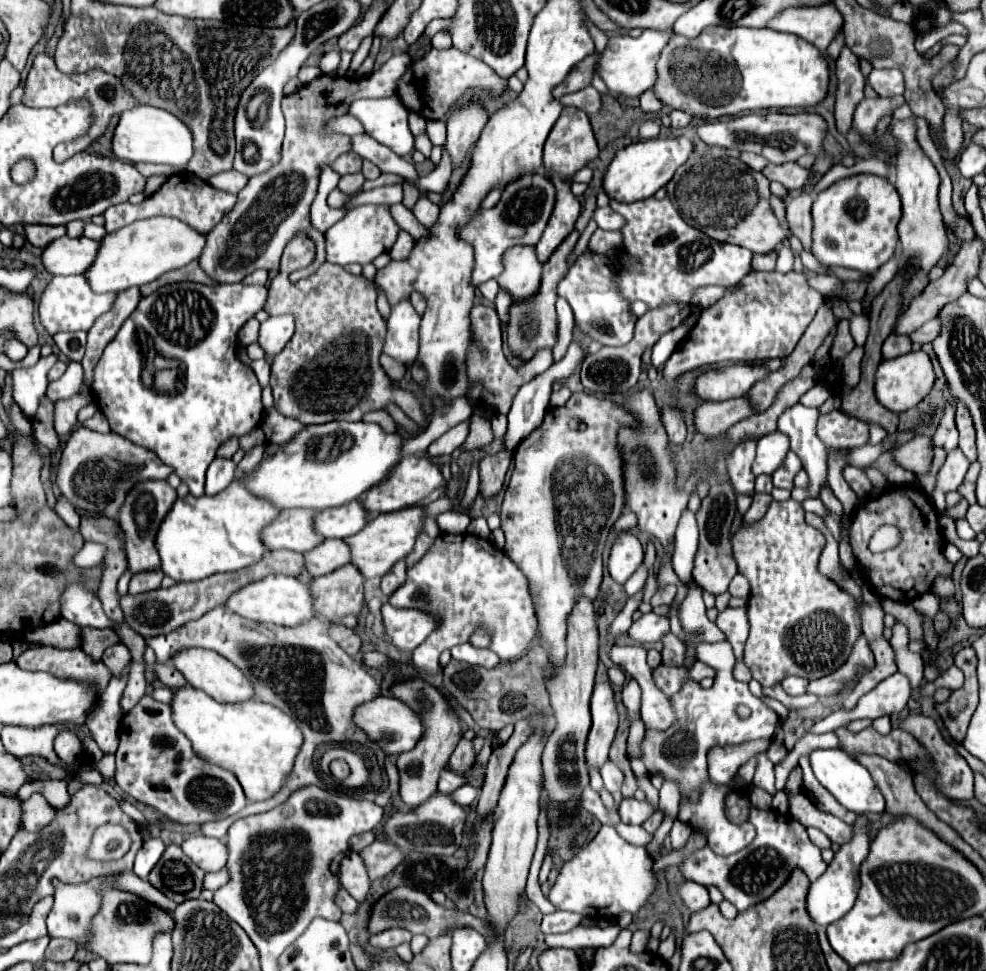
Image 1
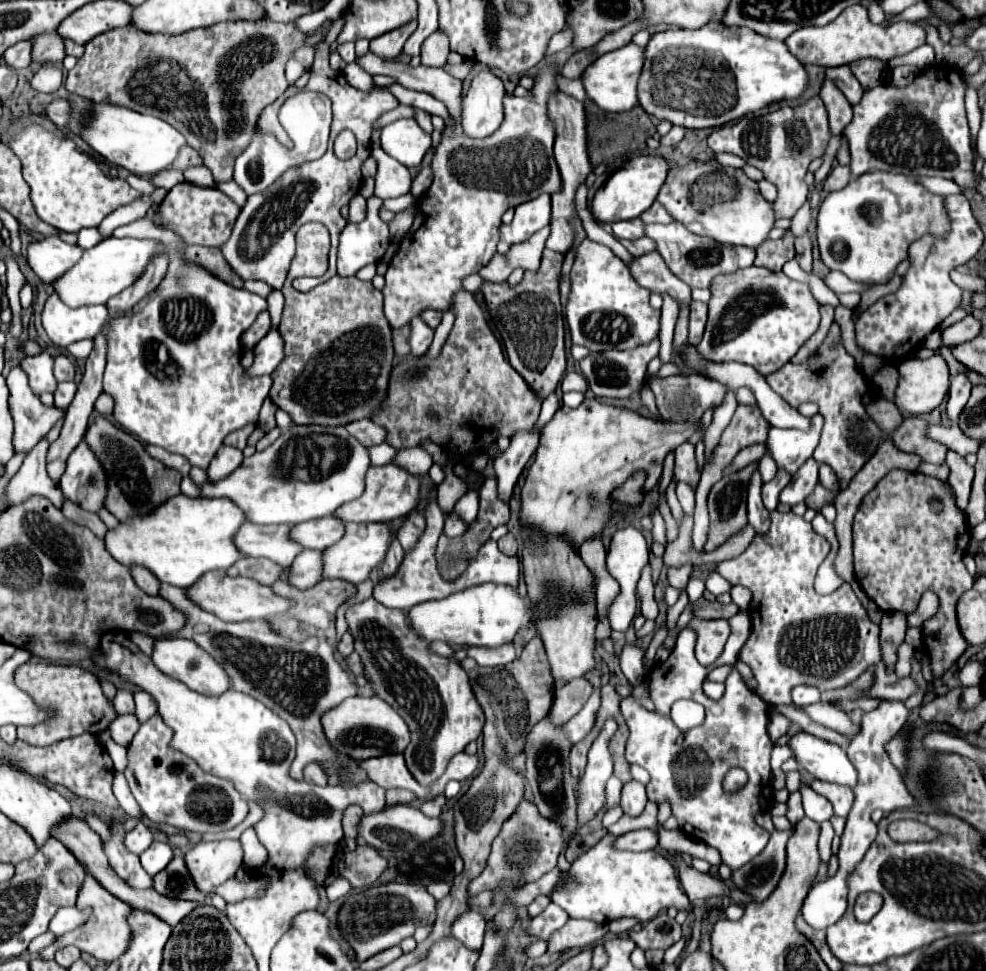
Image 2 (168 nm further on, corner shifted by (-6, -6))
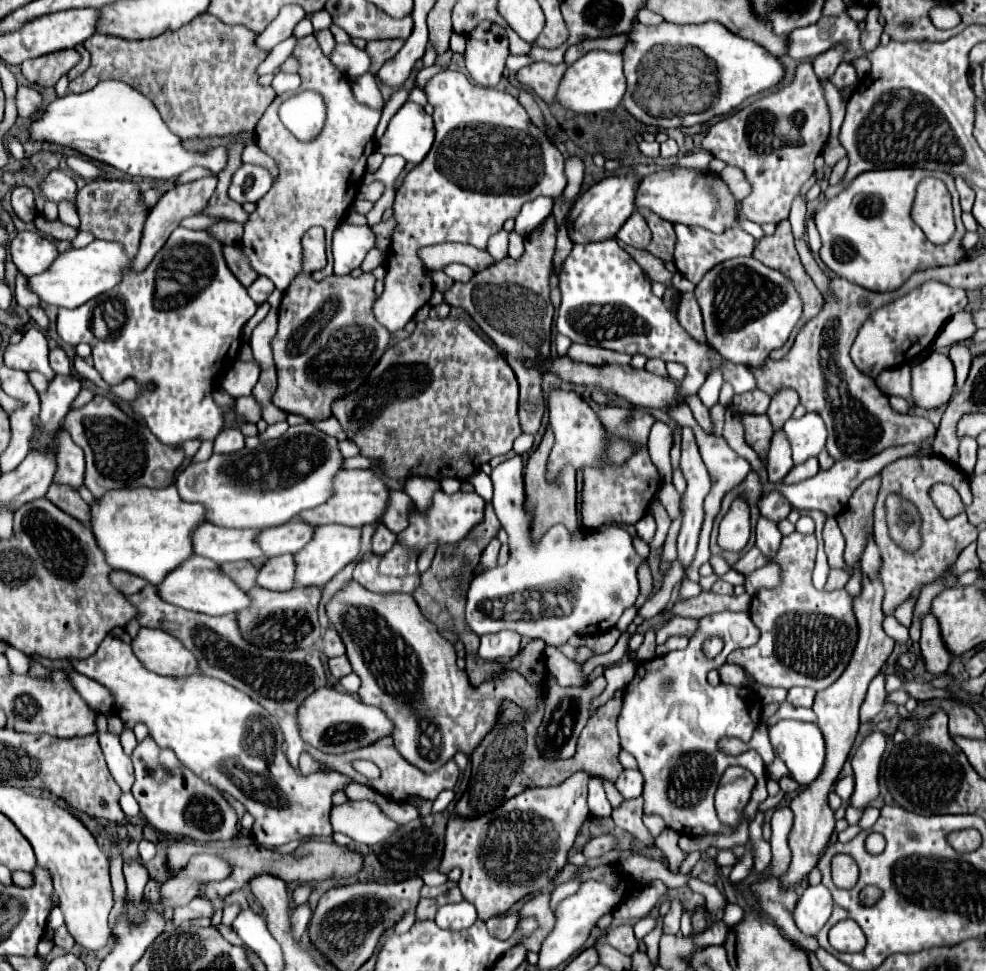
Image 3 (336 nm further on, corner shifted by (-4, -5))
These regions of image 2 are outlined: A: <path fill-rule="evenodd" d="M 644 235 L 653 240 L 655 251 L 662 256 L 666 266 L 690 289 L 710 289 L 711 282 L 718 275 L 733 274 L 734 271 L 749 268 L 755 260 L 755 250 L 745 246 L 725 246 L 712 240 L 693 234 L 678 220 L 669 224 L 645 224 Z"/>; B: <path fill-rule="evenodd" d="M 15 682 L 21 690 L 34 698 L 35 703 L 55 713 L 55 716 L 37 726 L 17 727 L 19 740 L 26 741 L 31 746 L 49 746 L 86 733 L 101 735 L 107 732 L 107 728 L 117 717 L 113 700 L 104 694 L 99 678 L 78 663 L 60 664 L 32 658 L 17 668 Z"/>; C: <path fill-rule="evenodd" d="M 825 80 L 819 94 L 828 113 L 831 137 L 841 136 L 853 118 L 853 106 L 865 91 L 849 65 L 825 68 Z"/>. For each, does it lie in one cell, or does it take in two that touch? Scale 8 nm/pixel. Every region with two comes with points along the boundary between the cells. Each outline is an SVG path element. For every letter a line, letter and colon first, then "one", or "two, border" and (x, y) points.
A: one
B: one
C: two, border (825, 77), (841, 92), (852, 107)

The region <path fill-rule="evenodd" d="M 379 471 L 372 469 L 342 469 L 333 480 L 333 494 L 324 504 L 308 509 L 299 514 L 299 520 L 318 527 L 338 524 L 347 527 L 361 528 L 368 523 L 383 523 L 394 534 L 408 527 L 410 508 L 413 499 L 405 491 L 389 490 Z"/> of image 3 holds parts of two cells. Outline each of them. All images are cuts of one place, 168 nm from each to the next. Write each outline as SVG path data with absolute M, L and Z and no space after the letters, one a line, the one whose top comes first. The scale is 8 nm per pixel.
M342 469L336 473L333 480L333 494L324 504L317 505L316 508L308 509L299 514L299 520L318 527L321 525L338 524L347 527L361 528L368 523L379 522L383 516L384 509L387 509L389 488L383 481L383 476L379 471L372 469Z
M389 490L387 509L380 516L379 523L383 523L394 534L398 534L408 527L410 508L413 499L405 491Z

